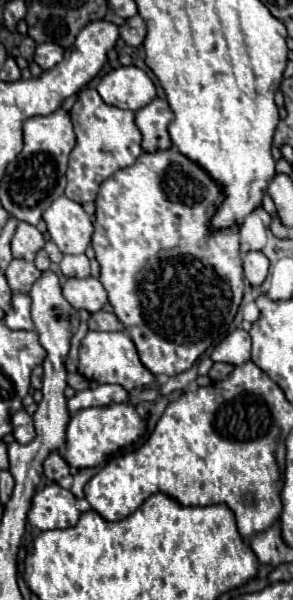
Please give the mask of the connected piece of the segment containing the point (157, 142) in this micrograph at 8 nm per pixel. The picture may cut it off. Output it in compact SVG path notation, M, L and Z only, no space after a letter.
M155 98L151 104L135 112L135 122L143 134L143 150L155 152L155 150L167 150L171 148L169 138L169 124L173 120L173 110L169 108L167 100Z

